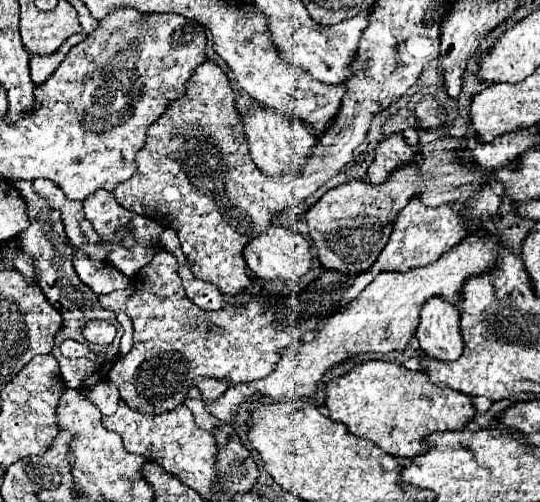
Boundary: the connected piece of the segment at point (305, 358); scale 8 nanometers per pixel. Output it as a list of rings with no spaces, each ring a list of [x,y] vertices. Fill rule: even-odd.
[[[468,234],[457,247],[443,253],[441,259],[437,259],[435,263],[429,263],[425,267],[415,267],[407,273],[389,271],[377,275],[375,281],[369,283],[357,299],[353,299],[343,311],[335,313],[323,325],[317,337],[295,341],[293,345],[283,349],[281,361],[277,363],[275,371],[269,377],[259,379],[255,383],[231,385],[215,403],[205,405],[207,411],[225,423],[233,423],[233,415],[239,403],[247,401],[251,395],[265,395],[271,397],[273,401],[311,397],[325,369],[361,351],[373,351],[373,353],[403,351],[419,325],[419,309],[429,297],[439,295],[449,303],[457,303],[463,281],[471,275],[491,269],[495,261],[497,261],[497,245],[493,243],[493,239]]]

